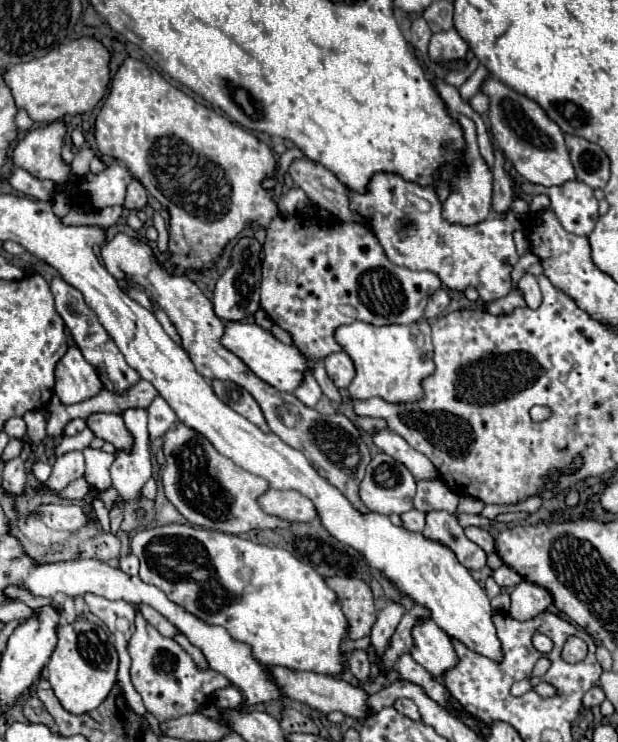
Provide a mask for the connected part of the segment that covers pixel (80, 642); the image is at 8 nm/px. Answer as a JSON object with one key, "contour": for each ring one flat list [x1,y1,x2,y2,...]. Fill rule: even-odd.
{"contour":[[75,620,73,624,61,624,57,628,57,648,47,664,47,680,61,702,71,714,85,714,95,710,113,690,117,682,117,650,111,636,97,624]]}

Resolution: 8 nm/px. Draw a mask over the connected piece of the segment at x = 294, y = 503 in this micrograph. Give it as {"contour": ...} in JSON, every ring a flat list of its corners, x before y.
{"contour":[[271,488,267,490,267,494,263,494,263,498,259,498,259,504,267,514,279,516,289,522,313,522,319,518,315,504,297,490,283,492]]}

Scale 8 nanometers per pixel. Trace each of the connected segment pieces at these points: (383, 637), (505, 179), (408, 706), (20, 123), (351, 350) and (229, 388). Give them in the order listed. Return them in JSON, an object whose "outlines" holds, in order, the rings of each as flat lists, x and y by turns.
{"outlines":[[[389,602,387,608,383,608,383,610,379,612,377,622,375,622,373,630,371,630,371,644,373,644,375,654,377,654,377,658,379,658,379,670,381,670,381,672,385,672,385,668,383,668,383,664,381,664,381,656,383,656,383,652,389,648,391,636,393,636,393,632,397,630,397,624,401,622,403,612,405,612,405,608,403,608,401,604]],[[493,146,495,150,495,164,493,164,493,210,495,212,507,212,511,206,511,198,513,198,513,188,511,188,511,180,505,172,505,154]],[[399,698,399,700,395,702,395,708,397,708,397,712,401,712,403,716,407,716,407,718,411,718,411,720,421,720,419,708,417,708,415,702,409,700,409,698]],[[23,108,17,112,15,124,17,124,17,128,19,128,19,134,23,134,23,132,27,132,27,130,31,130,31,128,35,126,35,122,29,118,27,110,23,110]],[[425,320,409,326,371,326,353,322,335,332,335,340,355,362,355,380,347,388,351,398,383,398,391,404,415,404,423,400,423,380,435,372,431,328]],[[215,380,213,390,237,414,247,418,255,426,259,426,263,432,269,432,269,426,267,426,267,422,263,418,263,412,259,408,259,404,253,400,253,396,247,390,243,390,241,386,237,386,233,382,221,382,221,380]]]}

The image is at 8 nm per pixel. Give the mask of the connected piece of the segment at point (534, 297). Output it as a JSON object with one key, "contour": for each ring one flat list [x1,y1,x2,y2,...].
{"contour":[[525,274,519,280,519,288,523,290,523,296,525,296,525,302,527,302,529,308,539,308,541,306,541,290,539,290,539,284,537,284,535,276]]}

